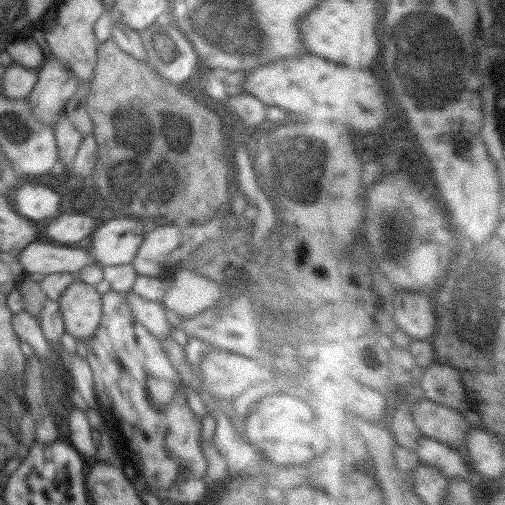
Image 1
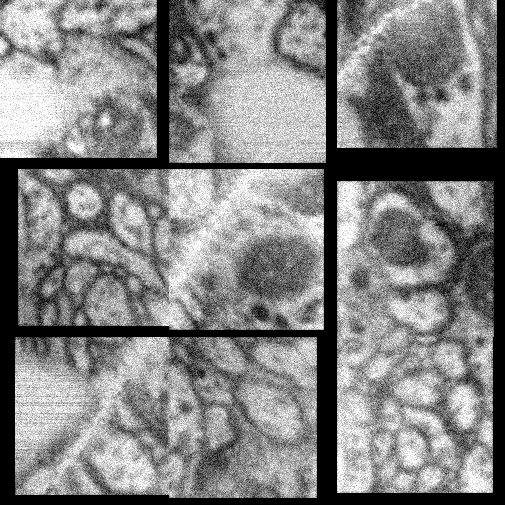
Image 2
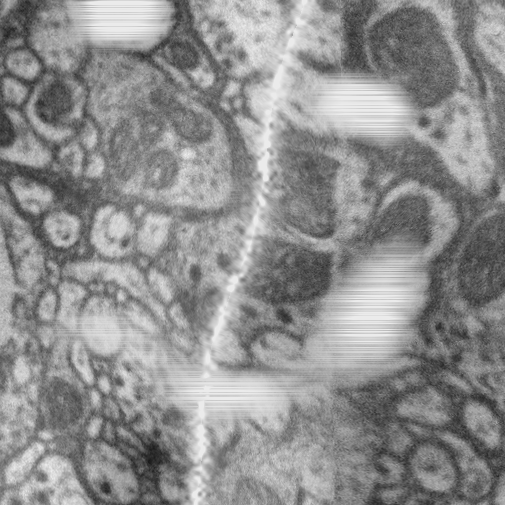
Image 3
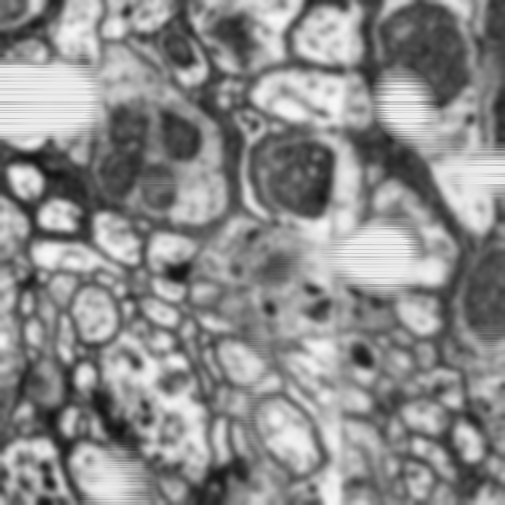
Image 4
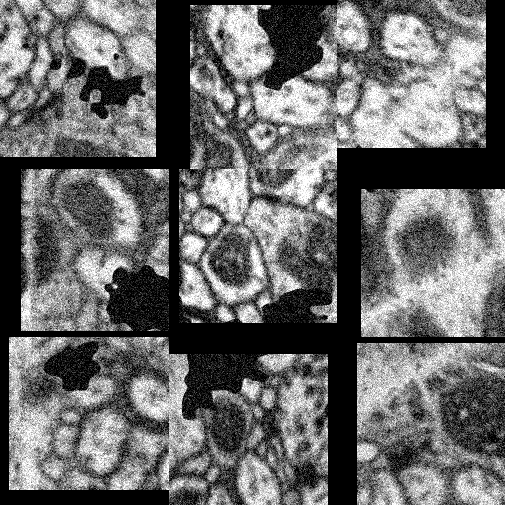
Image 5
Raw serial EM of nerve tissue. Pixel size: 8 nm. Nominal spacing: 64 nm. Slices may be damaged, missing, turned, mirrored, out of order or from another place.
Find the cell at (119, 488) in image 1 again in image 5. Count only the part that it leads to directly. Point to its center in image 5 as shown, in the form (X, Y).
(259, 493)

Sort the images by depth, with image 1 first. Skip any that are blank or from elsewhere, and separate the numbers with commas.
1, 4, 2, 3, 5

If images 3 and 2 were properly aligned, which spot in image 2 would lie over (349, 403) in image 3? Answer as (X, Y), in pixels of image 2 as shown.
(352, 395)

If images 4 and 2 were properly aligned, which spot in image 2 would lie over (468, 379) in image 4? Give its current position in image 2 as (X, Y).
(472, 347)

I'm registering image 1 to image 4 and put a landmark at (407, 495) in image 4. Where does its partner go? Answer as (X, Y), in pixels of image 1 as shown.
(416, 495)

